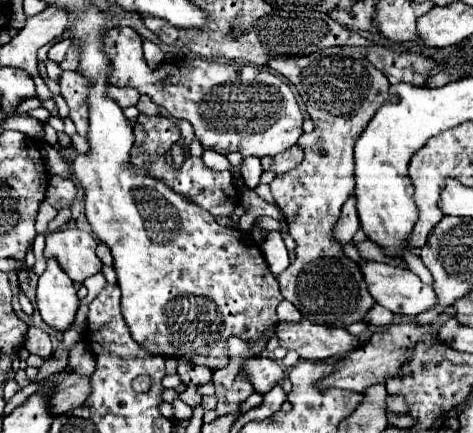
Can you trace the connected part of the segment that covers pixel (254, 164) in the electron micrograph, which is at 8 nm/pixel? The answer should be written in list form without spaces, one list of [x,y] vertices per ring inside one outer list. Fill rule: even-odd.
[[[245,156],[243,164],[241,164],[241,176],[243,176],[243,182],[247,188],[255,188],[259,184],[259,176],[261,176],[263,168],[261,168],[261,162],[257,156]]]

